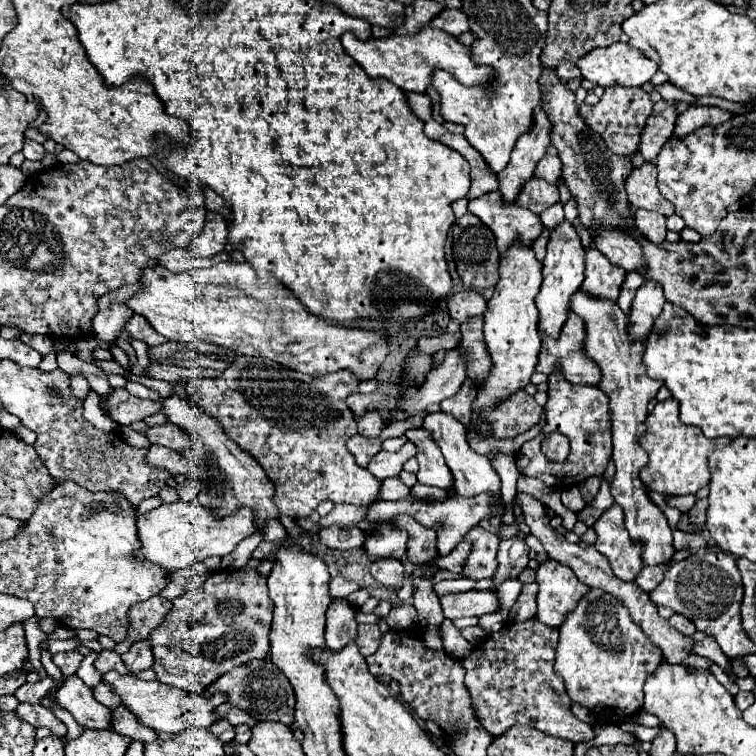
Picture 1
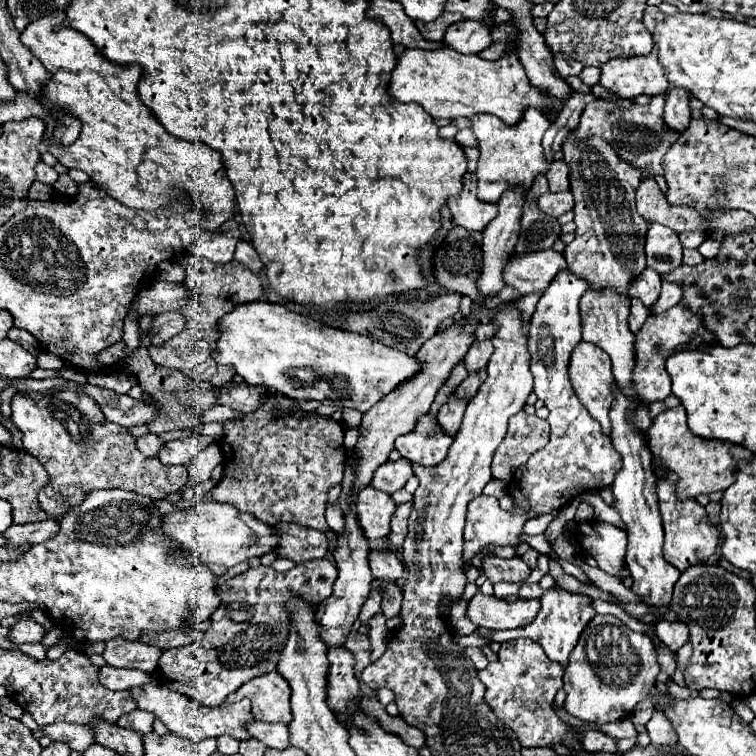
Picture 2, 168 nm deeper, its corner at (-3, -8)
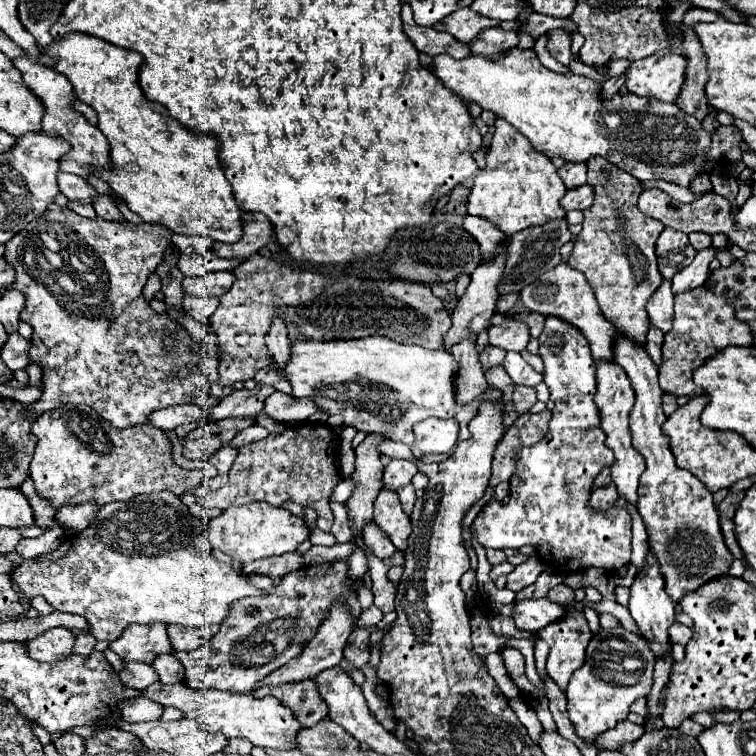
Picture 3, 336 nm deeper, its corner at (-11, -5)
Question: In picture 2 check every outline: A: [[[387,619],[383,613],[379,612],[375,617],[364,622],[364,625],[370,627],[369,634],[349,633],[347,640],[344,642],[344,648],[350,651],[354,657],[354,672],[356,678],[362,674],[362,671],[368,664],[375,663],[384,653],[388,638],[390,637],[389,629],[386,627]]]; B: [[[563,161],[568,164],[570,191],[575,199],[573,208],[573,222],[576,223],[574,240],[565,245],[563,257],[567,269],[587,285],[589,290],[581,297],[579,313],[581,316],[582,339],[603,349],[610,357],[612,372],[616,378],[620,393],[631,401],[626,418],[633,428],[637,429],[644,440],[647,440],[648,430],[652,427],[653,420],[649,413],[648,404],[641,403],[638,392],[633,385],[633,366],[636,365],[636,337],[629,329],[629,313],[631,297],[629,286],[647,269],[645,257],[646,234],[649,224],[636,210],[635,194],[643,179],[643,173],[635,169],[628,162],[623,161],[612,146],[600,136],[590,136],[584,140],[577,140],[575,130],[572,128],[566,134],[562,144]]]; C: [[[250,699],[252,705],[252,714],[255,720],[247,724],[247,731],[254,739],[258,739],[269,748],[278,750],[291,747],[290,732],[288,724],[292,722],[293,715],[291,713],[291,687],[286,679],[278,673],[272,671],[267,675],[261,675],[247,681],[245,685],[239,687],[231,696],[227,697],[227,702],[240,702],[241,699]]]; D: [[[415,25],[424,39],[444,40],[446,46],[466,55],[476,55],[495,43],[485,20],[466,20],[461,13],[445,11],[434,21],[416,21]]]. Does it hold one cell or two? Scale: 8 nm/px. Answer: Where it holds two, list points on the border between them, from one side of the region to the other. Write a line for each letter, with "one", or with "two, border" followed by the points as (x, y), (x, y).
A: two, border (368, 635), (370, 649), (371, 662)
B: two, border (589, 288), (600, 290), (610, 287), (621, 295), (628, 296)
C: two, border (255, 720), (283, 722), (287, 725)
D: two, border (465, 20), (452, 24), (445, 31), (444, 39)

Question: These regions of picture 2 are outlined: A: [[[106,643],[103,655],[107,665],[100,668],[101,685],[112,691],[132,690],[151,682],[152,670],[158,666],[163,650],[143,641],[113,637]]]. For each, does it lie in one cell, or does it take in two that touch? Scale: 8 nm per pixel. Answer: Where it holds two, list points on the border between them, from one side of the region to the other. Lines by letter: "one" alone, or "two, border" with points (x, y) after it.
A: two, border (107, 664), (117, 667), (136, 668), (150, 674)

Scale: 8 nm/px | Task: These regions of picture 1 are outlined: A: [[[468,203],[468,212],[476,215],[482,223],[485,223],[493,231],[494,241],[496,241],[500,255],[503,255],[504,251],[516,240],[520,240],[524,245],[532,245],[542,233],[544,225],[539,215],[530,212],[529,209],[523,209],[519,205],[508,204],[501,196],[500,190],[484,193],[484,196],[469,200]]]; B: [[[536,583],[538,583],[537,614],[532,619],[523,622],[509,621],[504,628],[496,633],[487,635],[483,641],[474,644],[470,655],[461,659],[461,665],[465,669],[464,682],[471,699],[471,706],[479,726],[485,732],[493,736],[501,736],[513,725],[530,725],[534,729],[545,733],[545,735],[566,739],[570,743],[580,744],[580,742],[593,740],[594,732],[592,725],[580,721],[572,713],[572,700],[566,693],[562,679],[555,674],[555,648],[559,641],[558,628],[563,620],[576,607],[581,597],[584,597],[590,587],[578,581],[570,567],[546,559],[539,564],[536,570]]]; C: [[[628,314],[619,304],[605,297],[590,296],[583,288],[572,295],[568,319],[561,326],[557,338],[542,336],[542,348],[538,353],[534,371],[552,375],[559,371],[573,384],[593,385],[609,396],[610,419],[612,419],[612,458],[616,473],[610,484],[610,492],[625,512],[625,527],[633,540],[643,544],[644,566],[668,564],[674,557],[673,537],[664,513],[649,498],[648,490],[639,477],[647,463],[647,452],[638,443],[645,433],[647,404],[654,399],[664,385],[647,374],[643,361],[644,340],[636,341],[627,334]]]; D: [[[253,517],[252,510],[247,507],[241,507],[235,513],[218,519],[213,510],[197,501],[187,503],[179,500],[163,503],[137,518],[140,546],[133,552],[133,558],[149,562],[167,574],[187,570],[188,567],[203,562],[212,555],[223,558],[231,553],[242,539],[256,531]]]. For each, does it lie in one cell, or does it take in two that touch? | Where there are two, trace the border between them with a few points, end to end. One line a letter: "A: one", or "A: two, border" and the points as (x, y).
A: one
B: two, border (535, 618), (544, 624), (557, 628)
C: two, border (570, 310), (583, 322), (585, 338), (581, 350), (599, 369), (600, 379), (597, 385)
D: one

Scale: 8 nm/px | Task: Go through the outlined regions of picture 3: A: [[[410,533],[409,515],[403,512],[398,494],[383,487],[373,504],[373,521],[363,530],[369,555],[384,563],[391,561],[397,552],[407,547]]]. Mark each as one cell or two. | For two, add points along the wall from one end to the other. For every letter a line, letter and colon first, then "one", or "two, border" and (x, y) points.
A: two, border (372, 521), (386, 536), (399, 550)

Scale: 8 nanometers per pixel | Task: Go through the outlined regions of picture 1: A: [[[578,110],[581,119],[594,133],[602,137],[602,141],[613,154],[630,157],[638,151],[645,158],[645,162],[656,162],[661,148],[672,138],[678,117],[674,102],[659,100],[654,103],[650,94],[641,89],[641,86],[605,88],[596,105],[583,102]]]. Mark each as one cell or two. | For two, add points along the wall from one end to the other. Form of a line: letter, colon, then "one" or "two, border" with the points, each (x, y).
A: two, border (655, 103), (640, 133), (637, 150)

